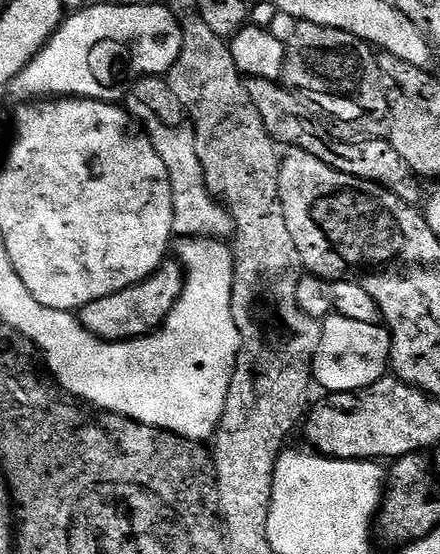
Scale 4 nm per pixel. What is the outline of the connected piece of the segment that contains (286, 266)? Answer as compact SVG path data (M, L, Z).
M198 17L193 18L193 23L185 22L183 28L182 53L166 78L170 89L178 93L184 102L187 118L195 130L204 184L232 214L236 239L236 243L231 244L232 253L236 256L232 312L240 330L238 363L241 368L248 367L252 363L252 355L257 359L256 368L244 379L245 395L229 394L224 416L214 434L212 456L216 465L218 507L224 513L248 511L244 515L244 523L233 525L234 534L264 537L268 533L268 510L272 508L272 479L278 473L278 460L286 447L284 442L299 423L301 426L310 407L308 390L314 387L312 359L318 349L322 323L312 314L304 314L296 303L296 284L305 274L305 269L294 245L294 237L290 237L290 229L286 229L280 200L278 177L282 155L276 152L276 140L266 133L251 86L237 69L231 46L220 39L214 29L207 27Z

